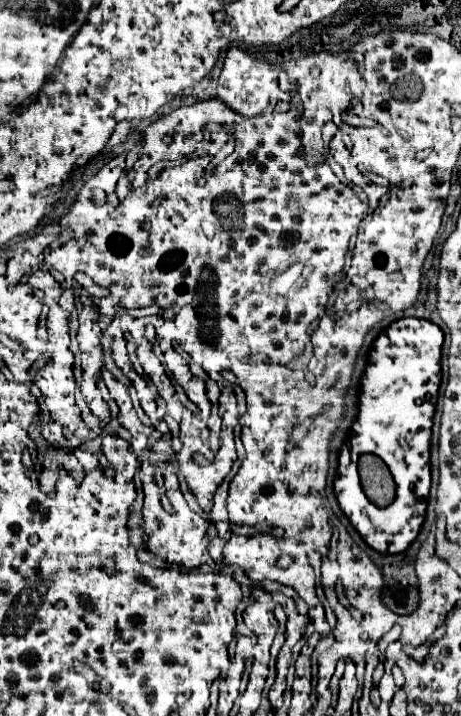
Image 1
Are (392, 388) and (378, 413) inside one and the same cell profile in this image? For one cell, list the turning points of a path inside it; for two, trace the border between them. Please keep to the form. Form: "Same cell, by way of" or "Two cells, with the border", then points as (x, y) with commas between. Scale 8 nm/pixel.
Same cell, by way of (390, 401)

